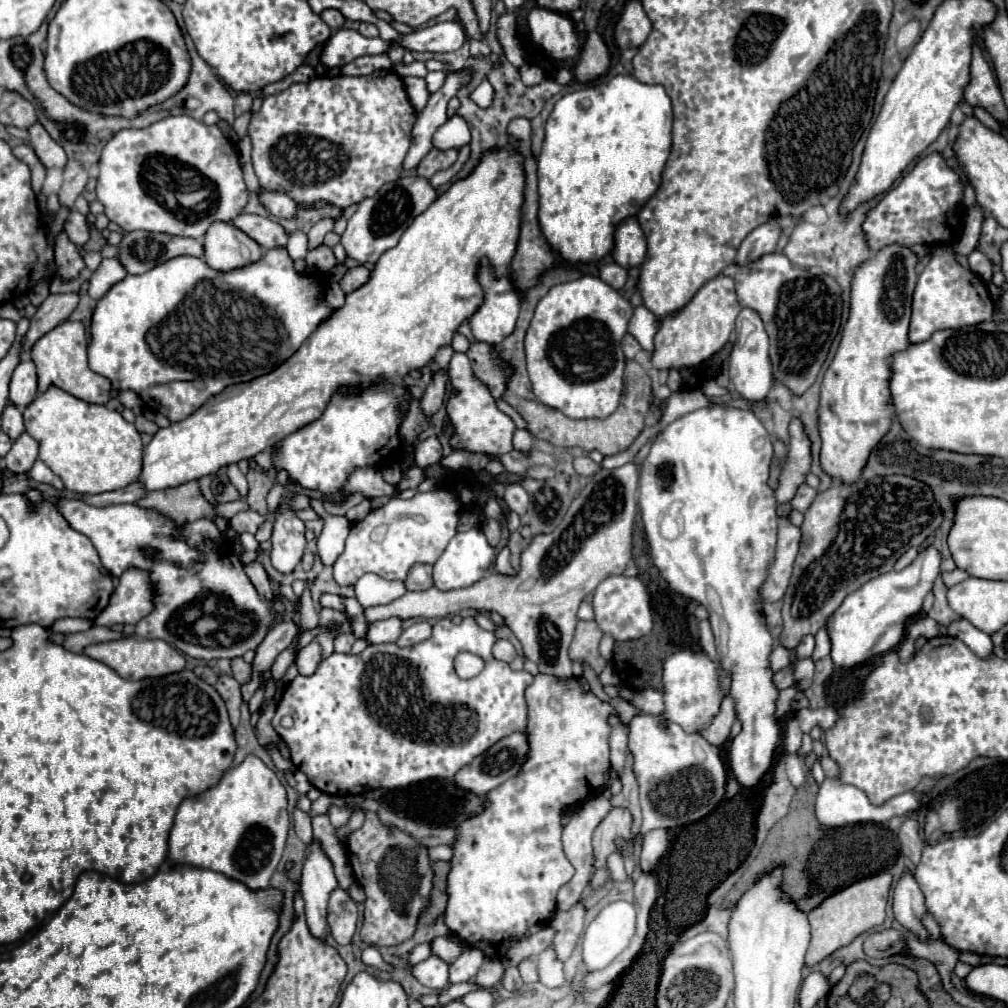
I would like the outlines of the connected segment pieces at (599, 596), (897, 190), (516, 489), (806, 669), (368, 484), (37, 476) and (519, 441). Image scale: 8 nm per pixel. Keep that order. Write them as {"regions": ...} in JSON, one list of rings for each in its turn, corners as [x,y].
{"regions":[[[[613,575],[613,577],[607,577],[605,581],[601,581],[599,587],[595,589],[593,611],[595,611],[595,623],[599,625],[601,633],[611,635],[615,641],[639,639],[653,629],[649,595],[647,595],[645,585],[637,577]]],[[[931,153],[921,159],[913,171],[909,171],[895,187],[891,187],[875,209],[869,211],[863,231],[873,251],[899,243],[899,245],[953,245],[961,237],[961,213],[963,213],[963,185],[959,175],[945,165],[939,153]]],[[[511,483],[511,485],[507,485],[505,501],[507,501],[507,505],[509,505],[511,511],[515,511],[517,515],[525,515],[527,505],[529,505],[529,497],[527,497],[525,489],[523,489],[519,483]]],[[[811,657],[801,659],[797,663],[793,677],[795,677],[795,685],[799,691],[805,691],[813,683],[813,671],[815,671],[815,661]]],[[[377,467],[357,469],[349,477],[343,493],[363,493],[365,497],[397,497],[397,489],[383,481]]],[[[35,461],[35,465],[31,467],[31,479],[37,483],[53,485],[55,489],[64,489],[63,481],[43,461]]],[[[515,429],[515,435],[513,435],[513,447],[523,451],[523,453],[529,453],[531,451],[531,445],[533,445],[533,437],[529,431],[525,429]]]]}

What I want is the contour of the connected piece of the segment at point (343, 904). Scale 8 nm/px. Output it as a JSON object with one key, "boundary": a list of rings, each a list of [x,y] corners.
{"boundary":[[[341,887],[333,889],[329,897],[329,907],[327,907],[327,923],[329,929],[339,945],[351,943],[351,937],[357,927],[357,905],[355,901],[343,891]]]}

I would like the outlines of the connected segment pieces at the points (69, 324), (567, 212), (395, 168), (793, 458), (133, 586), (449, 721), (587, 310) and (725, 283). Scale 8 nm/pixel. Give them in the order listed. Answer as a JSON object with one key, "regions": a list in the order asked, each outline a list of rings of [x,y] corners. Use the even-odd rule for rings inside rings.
{"regions":[[[[63,321],[53,331],[45,333],[31,351],[31,359],[37,365],[37,377],[39,377],[39,391],[47,391],[51,385],[75,395],[81,401],[87,403],[99,403],[105,405],[109,401],[111,393],[111,381],[107,377],[101,377],[93,373],[87,365],[87,337],[85,327],[81,321]]],[[[615,75],[601,85],[591,85],[563,95],[547,123],[541,155],[537,157],[539,177],[539,223],[549,245],[563,259],[595,261],[613,251],[613,233],[617,225],[637,215],[641,205],[657,191],[661,171],[671,151],[671,99],[663,85],[647,85],[633,75]]],[[[375,71],[369,77],[347,77],[347,75],[335,75],[335,77],[317,77],[309,83],[295,83],[289,89],[277,93],[277,95],[269,95],[263,101],[261,111],[257,111],[251,119],[249,125],[249,137],[251,137],[251,157],[253,157],[253,167],[255,167],[255,175],[259,179],[259,185],[263,189],[269,191],[281,191],[287,193],[293,201],[297,203],[315,203],[315,201],[329,201],[331,205],[337,205],[341,209],[353,205],[353,203],[361,203],[367,197],[373,197],[381,185],[399,179],[399,175],[403,173],[403,159],[407,155],[409,143],[411,143],[411,129],[415,125],[415,109],[409,103],[409,97],[405,93],[405,85],[401,81],[401,77],[393,71]]],[[[791,419],[789,423],[789,451],[779,475],[779,485],[775,487],[775,499],[777,499],[777,515],[789,517],[791,513],[791,499],[795,497],[799,485],[805,483],[805,477],[811,469],[811,439],[805,433],[805,425],[801,419]]],[[[127,569],[119,577],[115,595],[111,597],[107,609],[95,619],[95,625],[115,625],[115,623],[137,623],[153,609],[153,583],[147,571]]],[[[323,607],[319,611],[319,627],[323,627],[323,631],[297,653],[295,663],[301,675],[287,683],[273,717],[273,729],[287,743],[293,765],[309,777],[313,787],[327,795],[349,795],[355,787],[397,789],[431,777],[453,779],[459,769],[469,765],[499,739],[527,727],[525,689],[531,685],[533,677],[527,671],[513,671],[507,663],[493,659],[491,647],[497,637],[493,631],[481,629],[473,617],[465,617],[461,623],[453,623],[449,617],[439,619],[433,627],[433,635],[419,645],[367,645],[359,655],[333,653],[335,635],[351,631],[351,623],[343,611]],[[461,651],[475,653],[485,661],[485,669],[469,681],[459,679],[453,669],[453,659]],[[285,717],[291,719],[289,727],[283,725]]],[[[585,275],[551,287],[537,303],[525,333],[527,373],[535,397],[571,419],[611,415],[623,393],[621,339],[627,333],[631,313],[631,303],[599,277]]],[[[717,275],[697,291],[697,295],[681,309],[679,315],[663,319],[655,335],[655,351],[651,363],[657,369],[681,369],[699,365],[729,341],[739,311],[741,305],[735,295],[733,279],[727,275]]]]}

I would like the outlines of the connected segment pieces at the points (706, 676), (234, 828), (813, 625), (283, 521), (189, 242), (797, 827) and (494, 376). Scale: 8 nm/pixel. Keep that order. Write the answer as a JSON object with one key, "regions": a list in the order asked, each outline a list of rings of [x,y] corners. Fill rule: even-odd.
{"regions":[[[[681,649],[671,653],[663,663],[663,703],[665,709],[659,717],[665,723],[677,723],[685,733],[701,733],[711,721],[715,713],[719,713],[721,701],[729,695],[731,675],[721,667],[719,661],[713,661],[705,651]]],[[[247,755],[239,765],[229,767],[215,787],[183,799],[169,835],[169,861],[171,865],[187,863],[203,869],[213,869],[225,873],[231,879],[243,881],[251,889],[265,889],[269,887],[269,879],[281,861],[287,831],[289,831],[289,813],[287,813],[285,787],[259,757]]],[[[907,475],[875,477],[871,481],[857,483],[833,483],[827,491],[819,493],[813,505],[805,511],[805,521],[801,525],[801,553],[795,559],[793,577],[783,597],[781,645],[785,645],[787,649],[795,649],[805,635],[815,635],[821,627],[827,625],[829,617],[849,593],[859,589],[869,579],[893,571],[895,561],[909,547],[919,547],[941,525],[941,521],[943,513],[929,485]]],[[[293,511],[277,515],[273,523],[271,543],[273,543],[271,561],[275,569],[279,569],[281,573],[291,573],[299,565],[305,549],[303,521]]],[[[131,231],[119,243],[119,261],[129,275],[139,275],[179,255],[203,257],[203,241],[179,235]]],[[[809,777],[807,783],[797,789],[789,815],[769,831],[769,837],[759,851],[759,857],[749,865],[747,873],[743,873],[739,883],[725,895],[723,909],[735,909],[739,897],[747,889],[751,889],[751,885],[755,885],[755,881],[759,881],[763,873],[769,873],[775,867],[783,869],[781,891],[793,903],[797,903],[801,911],[809,913],[831,893],[837,893],[839,889],[845,889],[847,885],[853,885],[855,881],[861,881],[865,877],[887,871],[895,863],[899,855],[895,837],[887,827],[879,823],[859,823],[843,829],[821,827],[815,817],[817,789],[819,787],[813,777]]],[[[473,343],[467,351],[467,357],[471,359],[473,375],[489,387],[495,399],[499,399],[505,391],[511,369],[497,357],[489,343]]]]}

